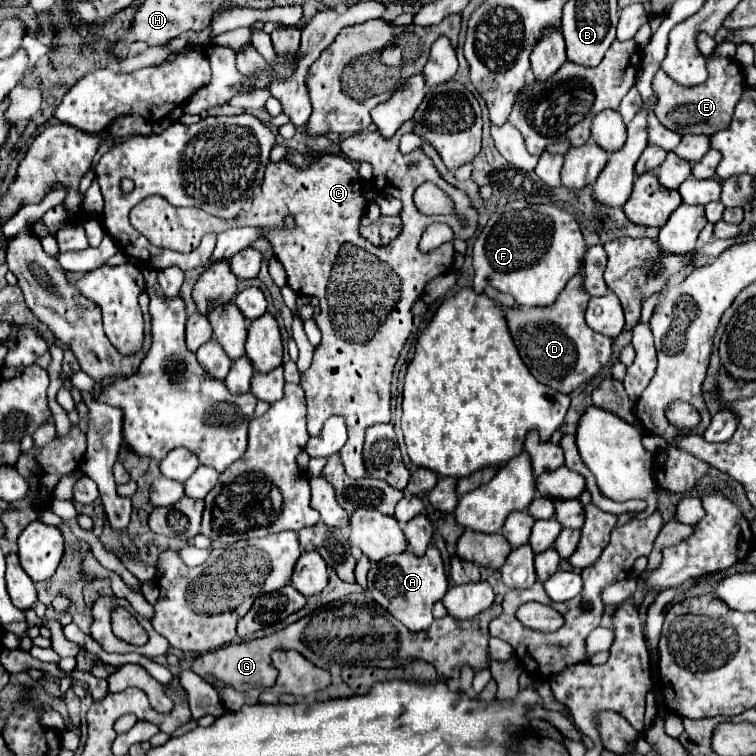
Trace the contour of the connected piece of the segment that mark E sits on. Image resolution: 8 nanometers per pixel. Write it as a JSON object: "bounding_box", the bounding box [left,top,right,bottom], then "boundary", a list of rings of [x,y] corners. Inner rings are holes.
{"bounding_box":[653,55,745,135],"boundary":[[[715,55],[707,57],[707,71],[709,71],[707,81],[701,85],[695,85],[695,87],[677,85],[675,81],[669,79],[669,75],[663,69],[659,69],[655,73],[653,91],[659,97],[655,115],[665,129],[675,131],[679,135],[687,135],[687,133],[713,135],[713,133],[729,127],[733,109],[745,89],[745,71],[741,69],[741,65],[735,59],[715,57]]]}

